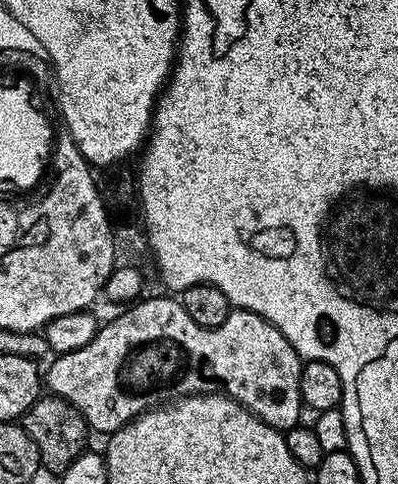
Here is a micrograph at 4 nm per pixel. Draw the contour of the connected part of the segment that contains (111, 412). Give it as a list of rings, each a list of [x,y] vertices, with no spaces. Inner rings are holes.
[[[146,296],[123,310],[126,311],[116,315],[111,322],[103,321],[96,336],[92,336],[84,348],[57,355],[49,363],[51,366],[44,370],[45,389],[75,406],[86,417],[86,425],[91,431],[99,430],[103,436],[109,436],[155,406],[170,404],[191,394],[215,392],[242,403],[261,422],[275,426],[277,430],[285,432],[299,425],[301,418],[298,417],[304,413],[300,390],[304,362],[292,344],[288,344],[286,337],[268,320],[251,310],[234,308],[220,328],[200,328],[196,320],[188,320],[188,312],[184,312],[177,297]]]

